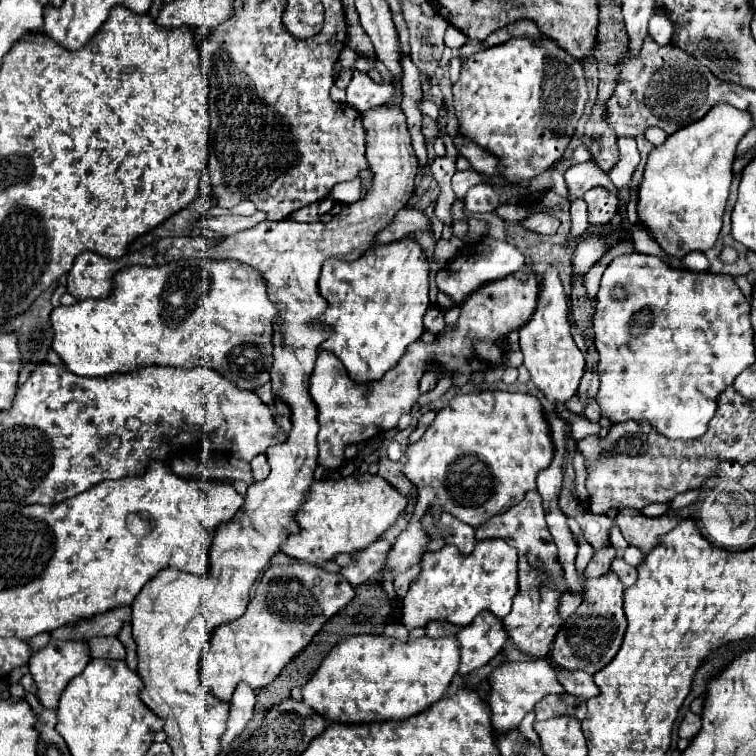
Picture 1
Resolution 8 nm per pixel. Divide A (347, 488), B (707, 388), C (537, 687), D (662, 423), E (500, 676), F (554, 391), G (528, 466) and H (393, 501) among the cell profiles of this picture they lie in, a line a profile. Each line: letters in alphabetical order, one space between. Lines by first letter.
A H
B D
C E
F
G

